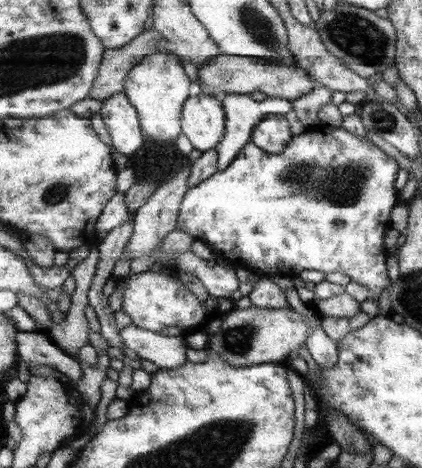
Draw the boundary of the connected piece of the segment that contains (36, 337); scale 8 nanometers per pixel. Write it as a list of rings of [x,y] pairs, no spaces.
[[[21,331],[16,341],[17,353],[27,366],[48,366],[76,382],[83,378],[80,361],[65,354],[45,331]]]

